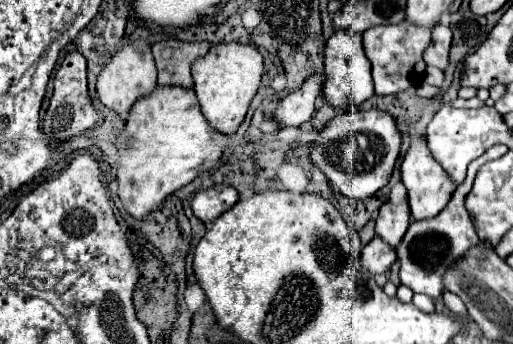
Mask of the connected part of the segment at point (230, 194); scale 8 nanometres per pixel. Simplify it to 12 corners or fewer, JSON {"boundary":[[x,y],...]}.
{"boundary":[[214,184],[192,198],[198,220],[212,224],[238,202],[230,184]]}

